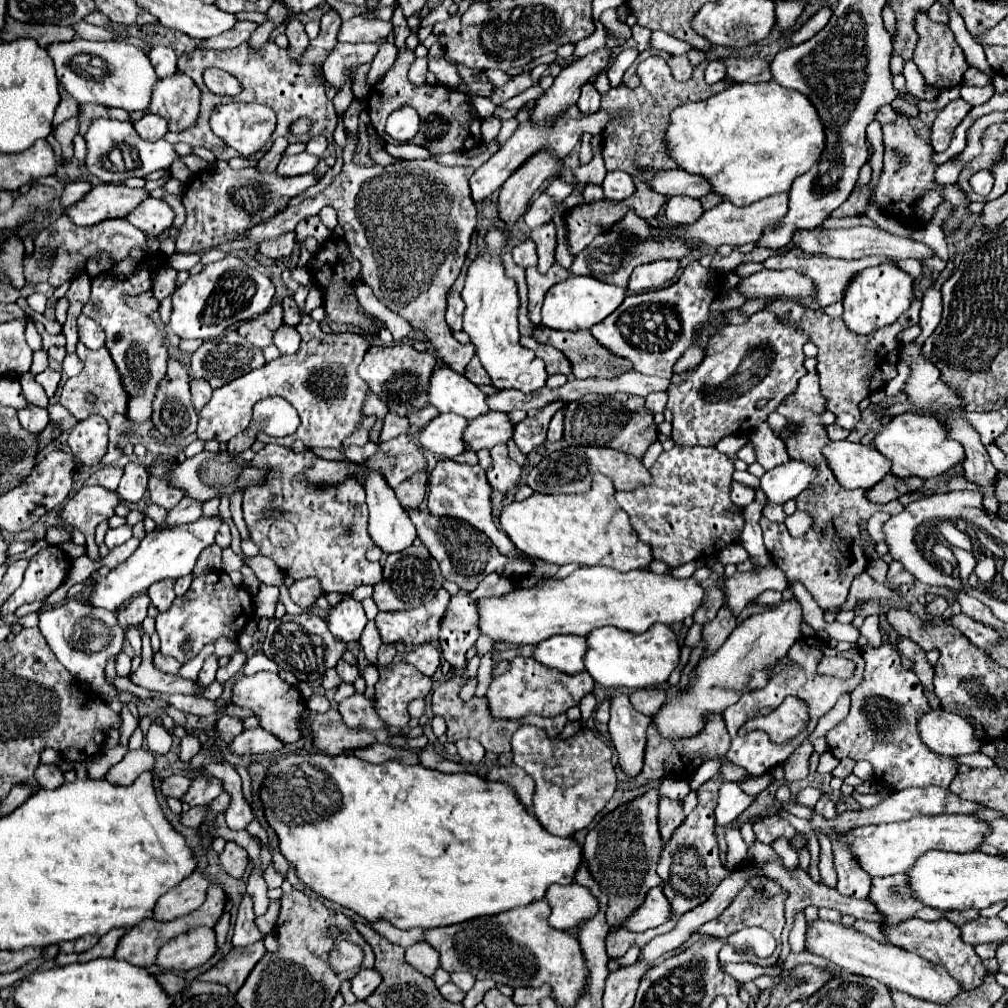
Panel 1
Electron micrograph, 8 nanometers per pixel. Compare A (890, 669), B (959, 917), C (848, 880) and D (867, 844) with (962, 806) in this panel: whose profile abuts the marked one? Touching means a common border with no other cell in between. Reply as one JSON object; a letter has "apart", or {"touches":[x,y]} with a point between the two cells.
{"A":{"touches":[921,787]},"B":"apart","C":{"touches":[835,831]},"D":{"touches":[910,818]}}

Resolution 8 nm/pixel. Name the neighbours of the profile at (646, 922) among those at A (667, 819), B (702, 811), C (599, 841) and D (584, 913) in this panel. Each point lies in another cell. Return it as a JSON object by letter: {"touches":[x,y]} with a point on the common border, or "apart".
{"A":"apart","B":{"touches":[667,899]},"C":{"touches":[641,904]},"D":"apart"}

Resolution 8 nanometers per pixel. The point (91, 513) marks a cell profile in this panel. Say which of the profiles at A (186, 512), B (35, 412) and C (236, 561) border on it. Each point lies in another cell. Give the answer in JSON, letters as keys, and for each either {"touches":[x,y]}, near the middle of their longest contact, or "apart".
{"A":"apart","B":"apart","C":"apart"}

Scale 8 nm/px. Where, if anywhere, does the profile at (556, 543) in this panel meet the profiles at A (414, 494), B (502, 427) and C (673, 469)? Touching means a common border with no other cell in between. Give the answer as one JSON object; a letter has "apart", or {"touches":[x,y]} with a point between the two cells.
{"A":"apart","B":"apart","C":{"touches":[633,526]}}

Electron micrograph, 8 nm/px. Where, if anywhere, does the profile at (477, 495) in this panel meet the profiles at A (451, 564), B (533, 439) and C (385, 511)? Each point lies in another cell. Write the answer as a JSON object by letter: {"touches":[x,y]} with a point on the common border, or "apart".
{"A":{"touches":[479,530]},"B":"apart","C":"apart"}

